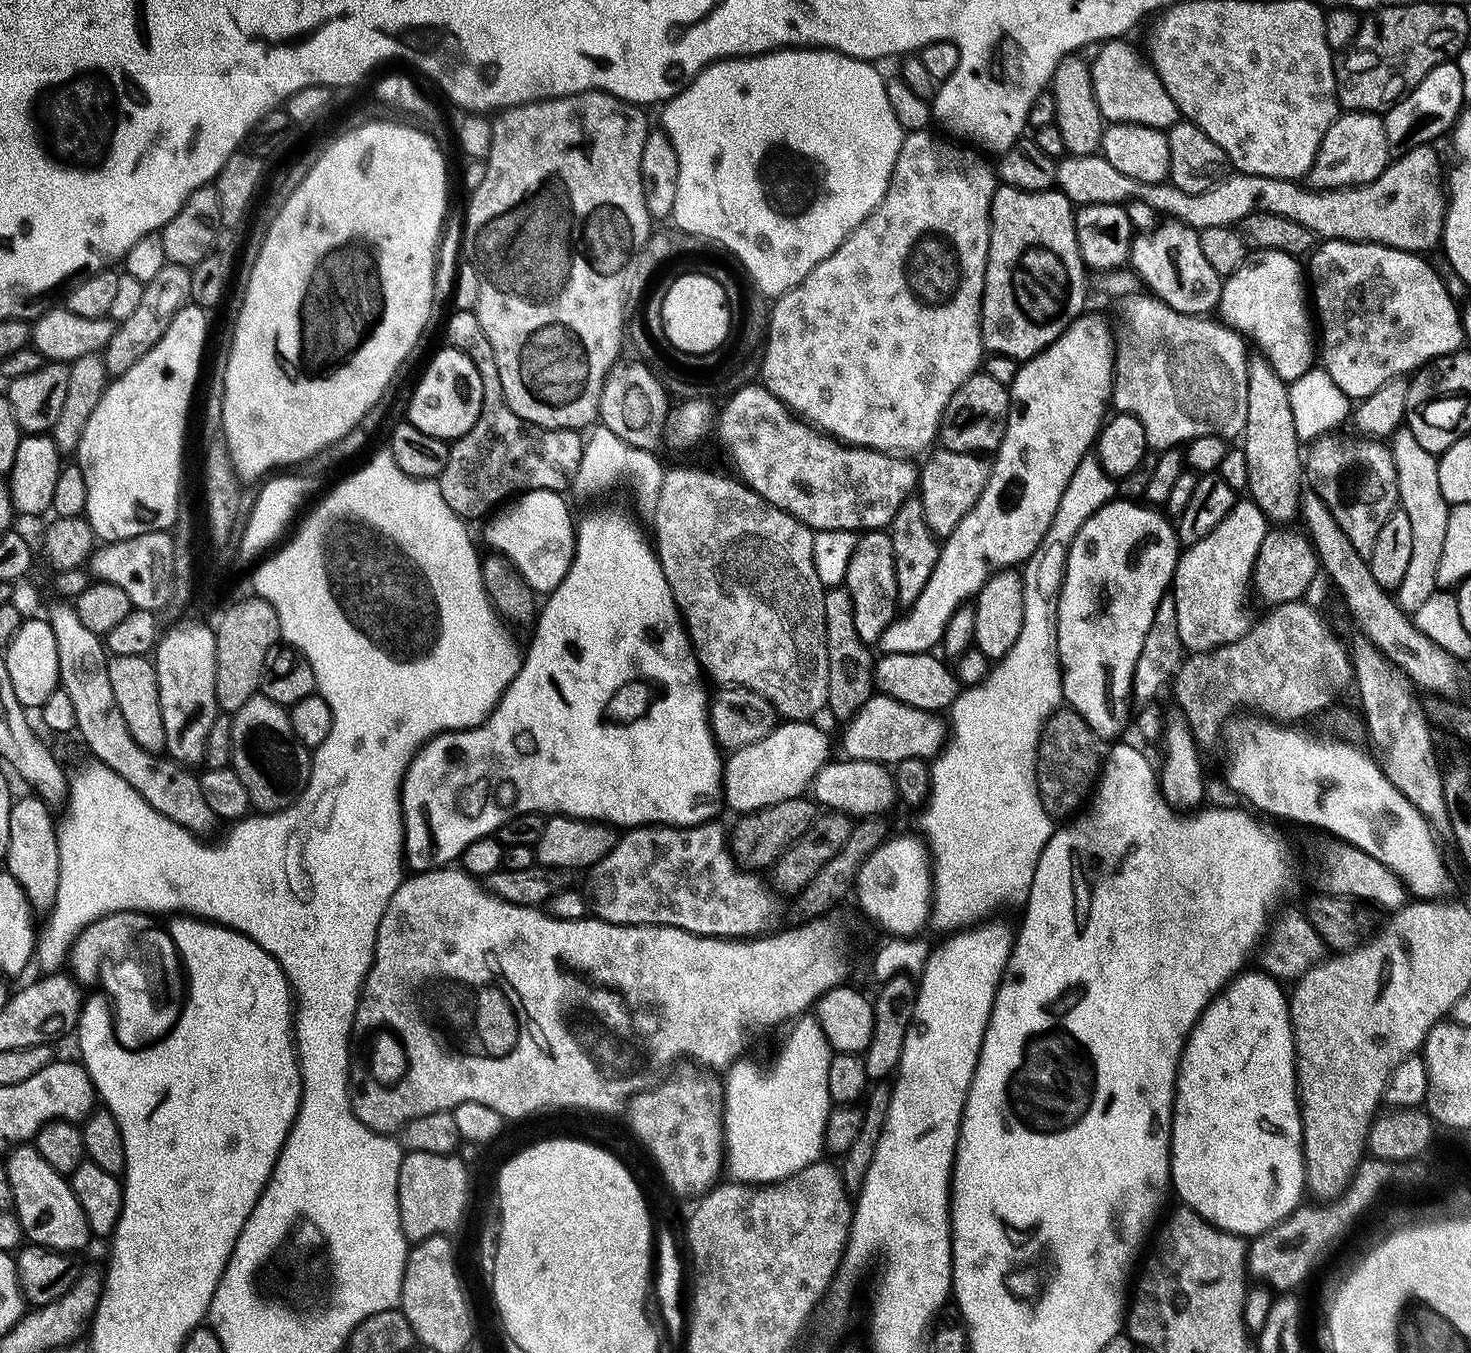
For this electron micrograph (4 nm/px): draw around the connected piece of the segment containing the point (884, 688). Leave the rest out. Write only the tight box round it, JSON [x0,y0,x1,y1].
[872,652,962,714]

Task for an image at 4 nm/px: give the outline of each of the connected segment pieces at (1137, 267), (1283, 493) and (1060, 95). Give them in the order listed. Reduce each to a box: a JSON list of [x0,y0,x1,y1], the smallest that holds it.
[[1130,218,1224,317],[1242,354,1302,526],[1050,54,1106,155]]

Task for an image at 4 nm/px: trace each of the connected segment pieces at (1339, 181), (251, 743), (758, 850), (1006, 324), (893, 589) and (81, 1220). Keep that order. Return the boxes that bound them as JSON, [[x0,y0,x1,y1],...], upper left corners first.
[[1306,110,1390,190],[230,694,312,813],[730,796,818,870],[980,186,1090,362],[843,530,898,646],[7,1143,93,1254]]

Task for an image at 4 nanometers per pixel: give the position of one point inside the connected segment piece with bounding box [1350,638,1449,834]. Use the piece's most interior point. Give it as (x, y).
(1395, 717)

